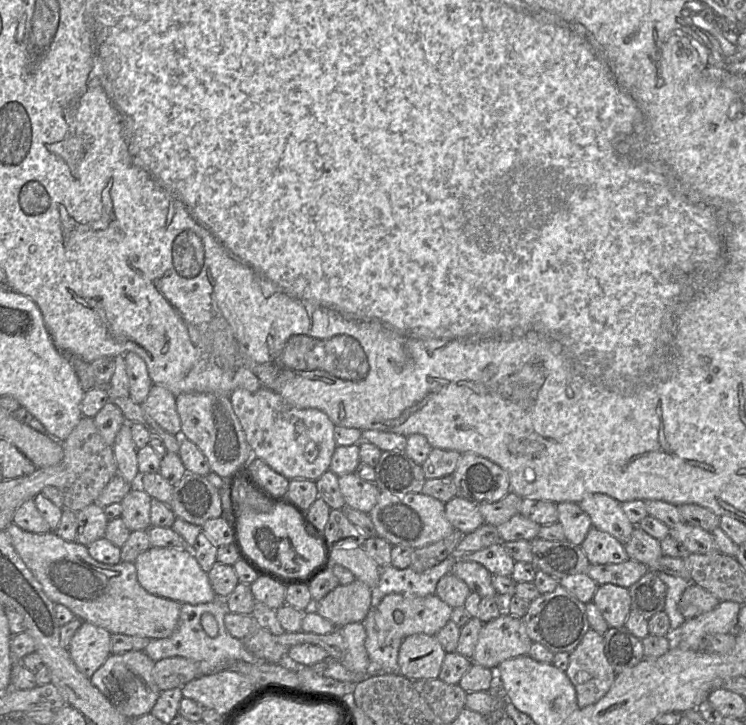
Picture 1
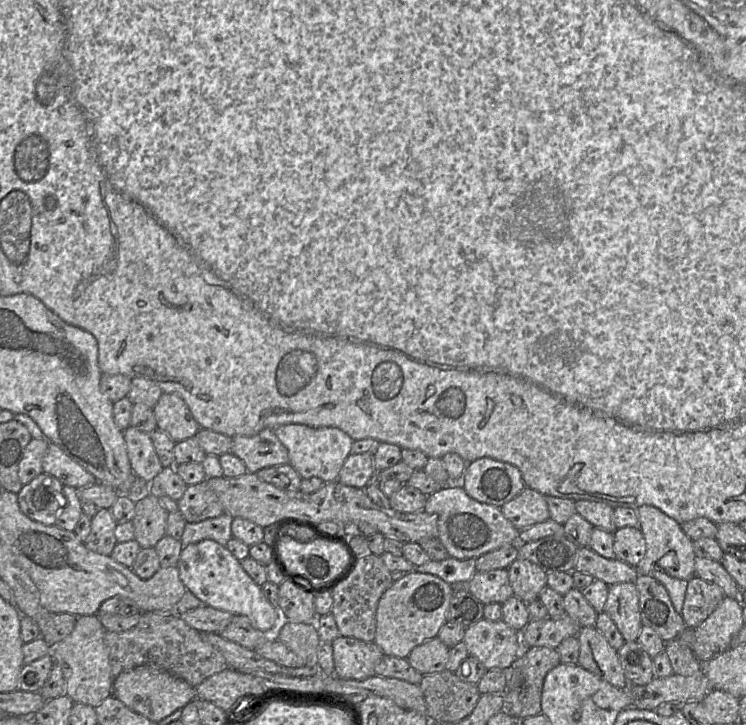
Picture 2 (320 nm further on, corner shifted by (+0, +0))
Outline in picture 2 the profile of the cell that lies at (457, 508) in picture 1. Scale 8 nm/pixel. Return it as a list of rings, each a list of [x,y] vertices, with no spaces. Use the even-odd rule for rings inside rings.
[[[530,488],[522,490],[501,506],[500,510],[517,530],[523,530],[550,518],[545,496]]]

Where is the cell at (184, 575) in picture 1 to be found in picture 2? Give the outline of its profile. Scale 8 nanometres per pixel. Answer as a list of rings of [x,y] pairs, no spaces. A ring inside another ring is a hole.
[[[202,540],[183,547],[177,568],[186,590],[205,605],[233,615],[245,616],[256,629],[265,633],[274,633],[278,628],[280,611],[269,603],[261,587],[252,580],[241,562],[225,546],[212,540]]]

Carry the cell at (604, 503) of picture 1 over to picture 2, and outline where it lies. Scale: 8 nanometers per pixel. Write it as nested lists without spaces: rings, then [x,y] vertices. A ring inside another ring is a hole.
[[[641,505],[637,509],[639,525],[646,544],[643,559],[637,565],[639,575],[649,575],[659,571],[670,576],[689,580],[695,575],[695,559],[693,540],[682,530],[681,525],[673,518],[651,505]]]

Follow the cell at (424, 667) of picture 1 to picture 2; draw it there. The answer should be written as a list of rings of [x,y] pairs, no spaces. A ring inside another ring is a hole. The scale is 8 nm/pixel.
[[[435,637],[414,647],[406,659],[419,673],[428,675],[447,669],[449,651],[450,648]]]

